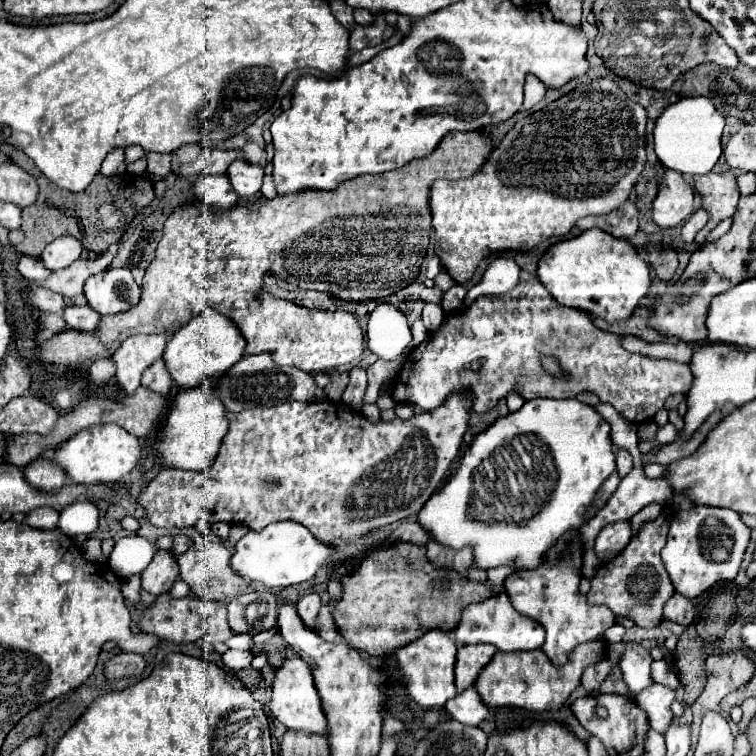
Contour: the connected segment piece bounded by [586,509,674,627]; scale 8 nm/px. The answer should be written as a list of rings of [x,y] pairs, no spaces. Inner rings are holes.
[[[662,509],[656,519],[642,523],[642,529],[638,529],[622,553],[596,569],[592,589],[586,595],[590,605],[606,605],[614,615],[628,617],[638,627],[656,627],[662,621],[662,607],[674,595],[674,585],[660,559],[672,517],[670,509]]]

